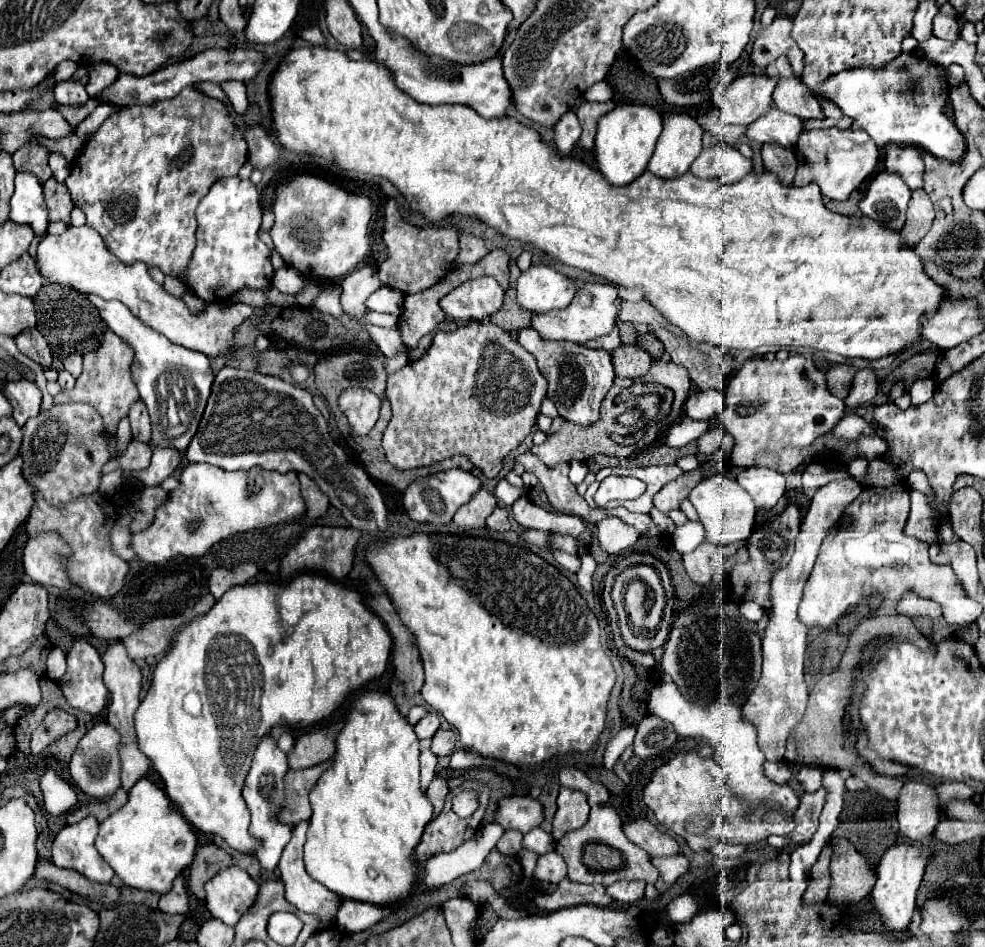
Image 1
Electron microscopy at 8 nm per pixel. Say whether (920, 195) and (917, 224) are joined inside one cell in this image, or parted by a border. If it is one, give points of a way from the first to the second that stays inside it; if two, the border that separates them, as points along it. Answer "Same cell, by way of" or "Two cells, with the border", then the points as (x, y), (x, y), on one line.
Same cell, by way of (916, 210)

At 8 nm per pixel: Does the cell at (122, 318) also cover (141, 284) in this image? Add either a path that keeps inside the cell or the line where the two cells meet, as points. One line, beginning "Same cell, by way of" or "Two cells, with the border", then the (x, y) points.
Two cells, with the border (84, 293), (96, 294), (105, 300), (122, 302), (147, 326), (164, 334), (175, 344), (195, 351)

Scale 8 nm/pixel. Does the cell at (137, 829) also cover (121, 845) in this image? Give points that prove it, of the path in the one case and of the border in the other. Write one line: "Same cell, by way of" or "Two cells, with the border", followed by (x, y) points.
Same cell, by way of (129, 838)

